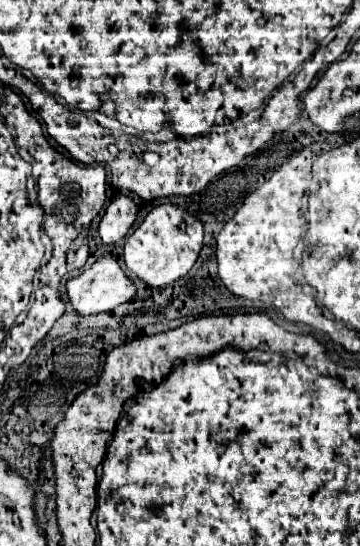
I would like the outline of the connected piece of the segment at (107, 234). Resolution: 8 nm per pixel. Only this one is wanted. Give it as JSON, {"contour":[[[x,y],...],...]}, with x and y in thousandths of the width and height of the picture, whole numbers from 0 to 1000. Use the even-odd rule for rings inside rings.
{"contour":[[[356,359],[317,363],[306,370],[306,377],[294,381],[294,388],[278,403],[278,414],[272,414],[272,429],[278,429],[283,443],[317,447],[317,443],[339,440],[344,429],[372,410],[378,392],[383,392],[383,381],[367,363],[356,363]]]}

